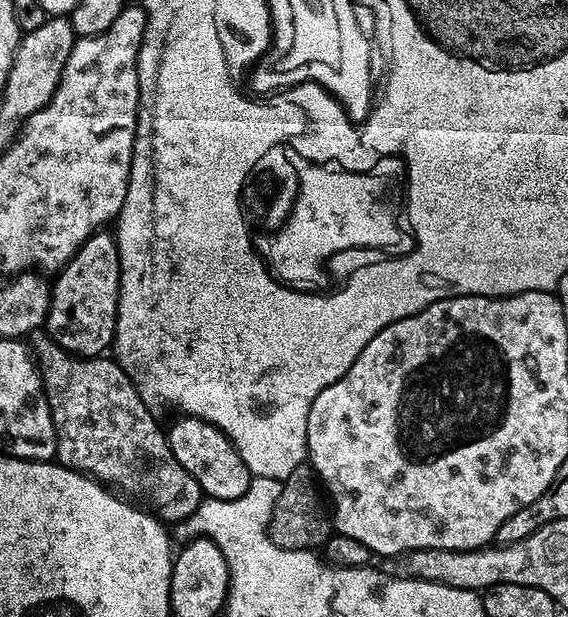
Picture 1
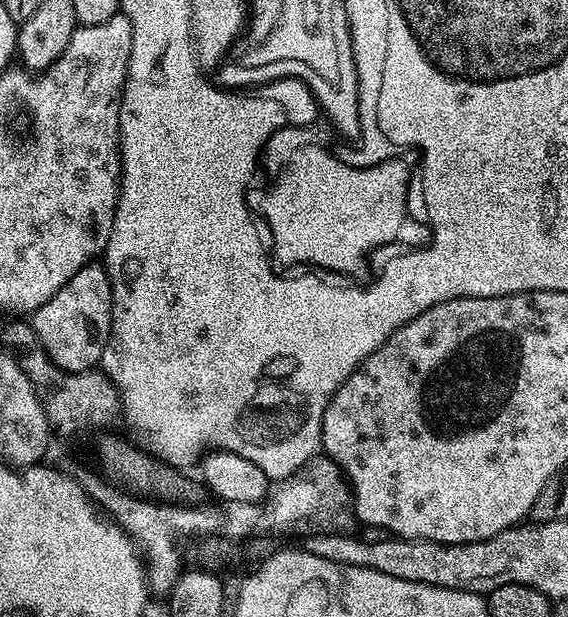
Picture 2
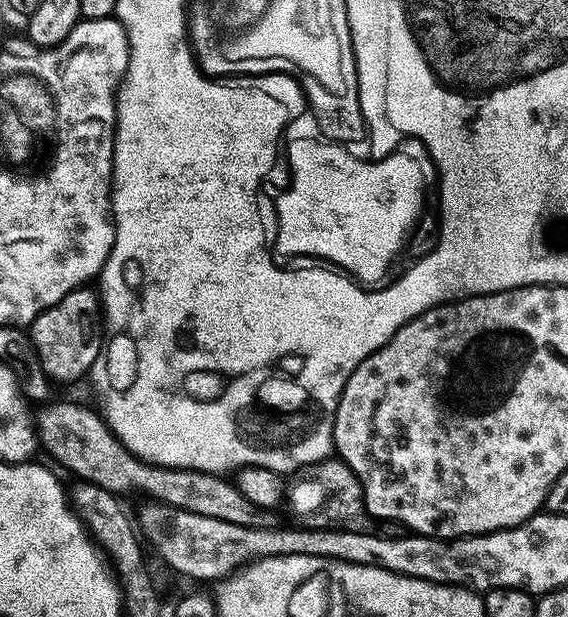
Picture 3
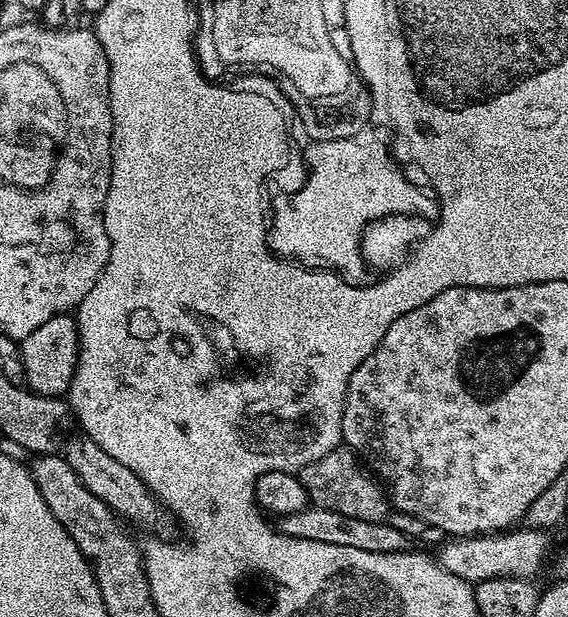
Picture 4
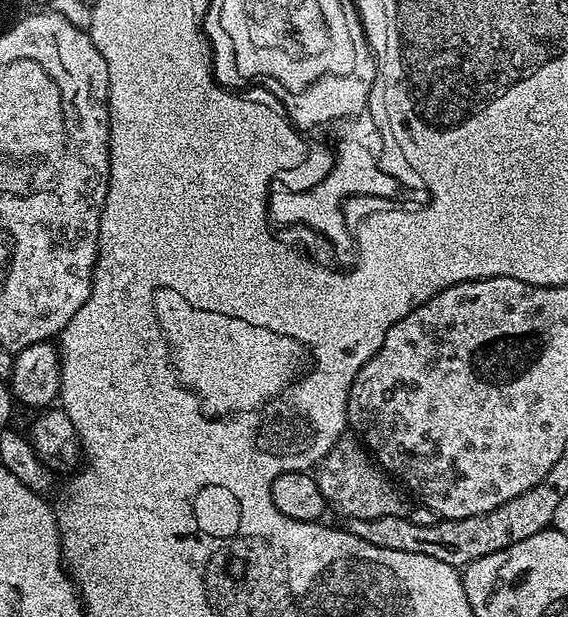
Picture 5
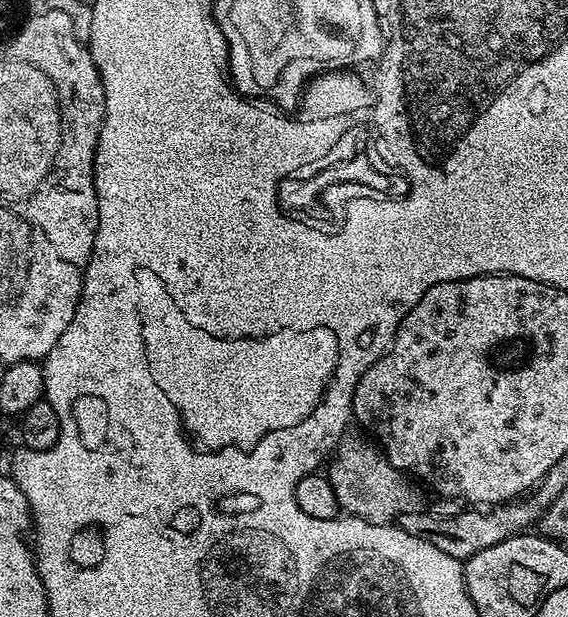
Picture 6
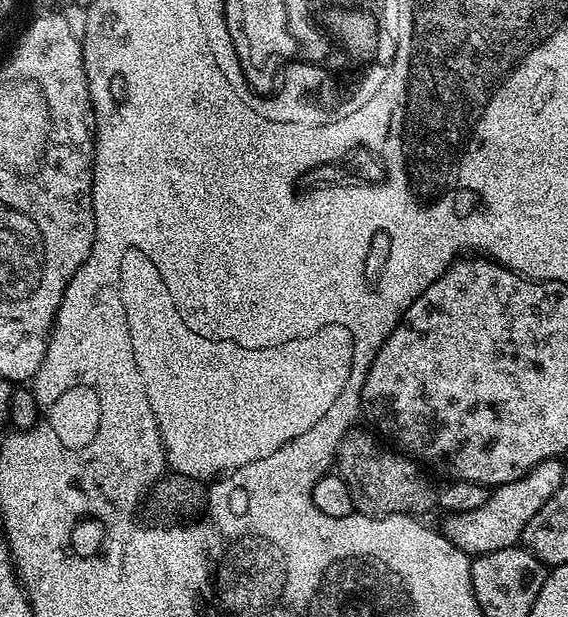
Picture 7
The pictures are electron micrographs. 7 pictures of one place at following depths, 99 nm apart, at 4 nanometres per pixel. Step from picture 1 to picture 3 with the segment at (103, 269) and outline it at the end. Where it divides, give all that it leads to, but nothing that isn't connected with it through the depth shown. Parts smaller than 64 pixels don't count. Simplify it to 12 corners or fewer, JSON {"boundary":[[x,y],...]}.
{"boundary":[[85,286],[38,314],[32,348],[49,381],[91,373],[102,304]]}

